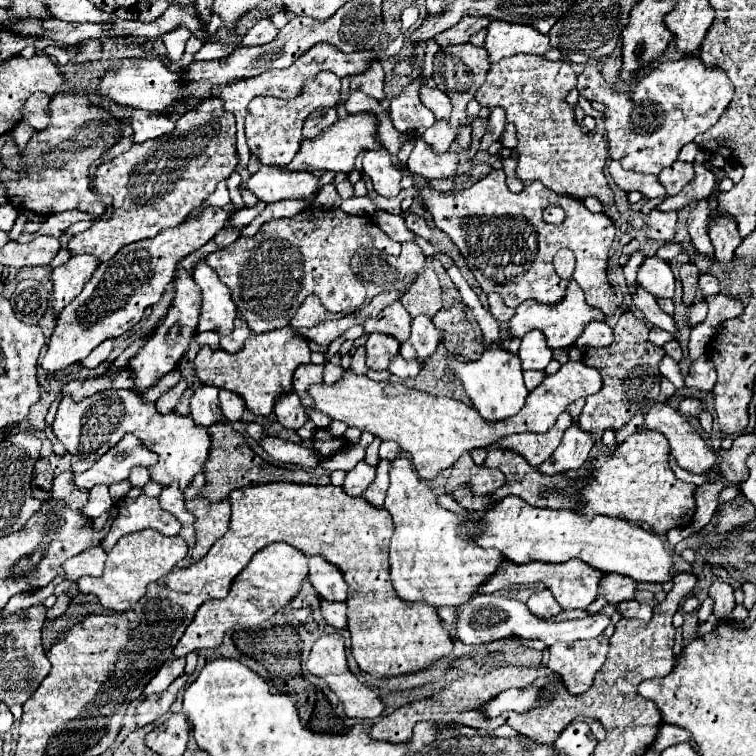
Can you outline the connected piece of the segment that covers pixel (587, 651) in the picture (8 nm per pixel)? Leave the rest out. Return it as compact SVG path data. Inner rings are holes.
M604 634L594 640L558 642L550 646L548 668L562 674L571 694L582 694L592 686L596 672L606 662L608 650L609 638Z

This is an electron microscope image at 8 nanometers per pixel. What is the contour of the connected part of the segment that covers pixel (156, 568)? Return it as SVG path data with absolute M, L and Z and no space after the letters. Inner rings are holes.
M154 530L126 534L108 552L104 574L100 578L84 576L82 580L78 580L78 588L84 594L98 596L104 608L114 612L126 612L146 594L146 586L150 582L156 582L162 576L166 576L176 566L176 562L180 562L186 556L186 550L188 546L180 536L164 536Z

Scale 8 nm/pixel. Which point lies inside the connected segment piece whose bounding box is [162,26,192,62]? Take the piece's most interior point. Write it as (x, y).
(175, 41)

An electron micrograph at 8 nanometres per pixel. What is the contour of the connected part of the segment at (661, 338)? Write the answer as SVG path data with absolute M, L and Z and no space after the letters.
M650 328L650 342L652 344L656 344L656 346L662 346L662 344L666 344L666 342L670 342L674 336L670 334L670 332L666 332L666 330L660 330L660 328Z

